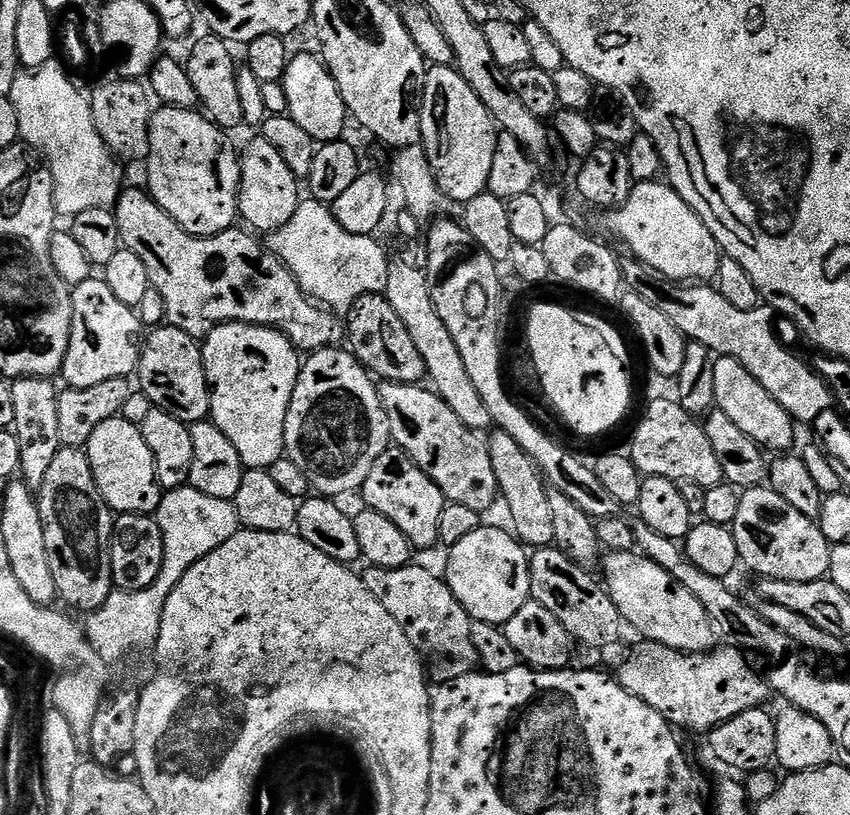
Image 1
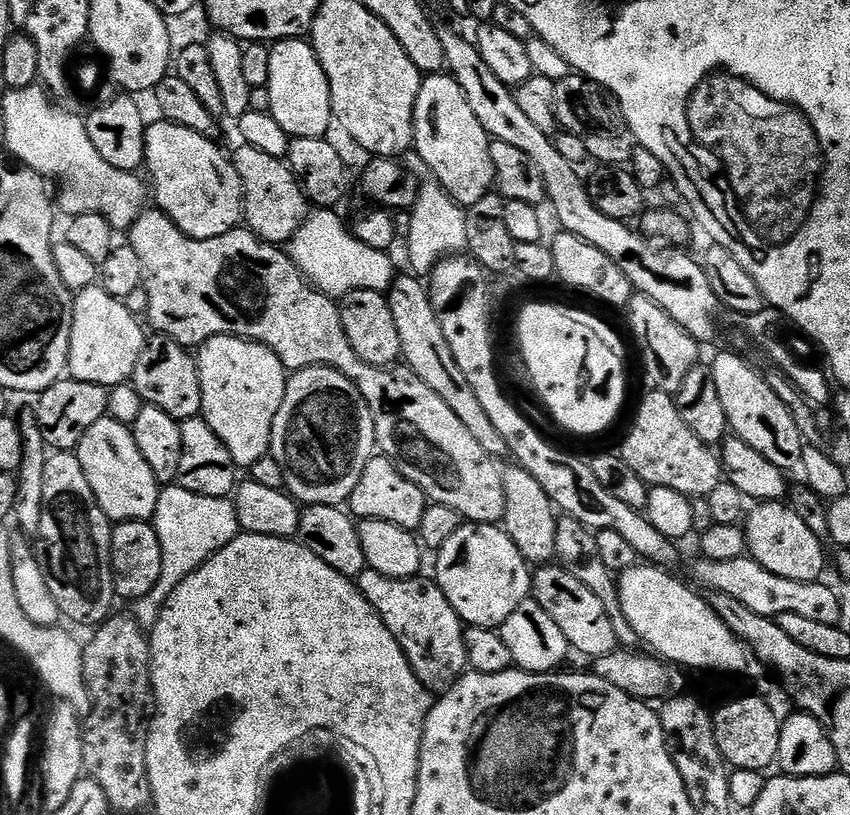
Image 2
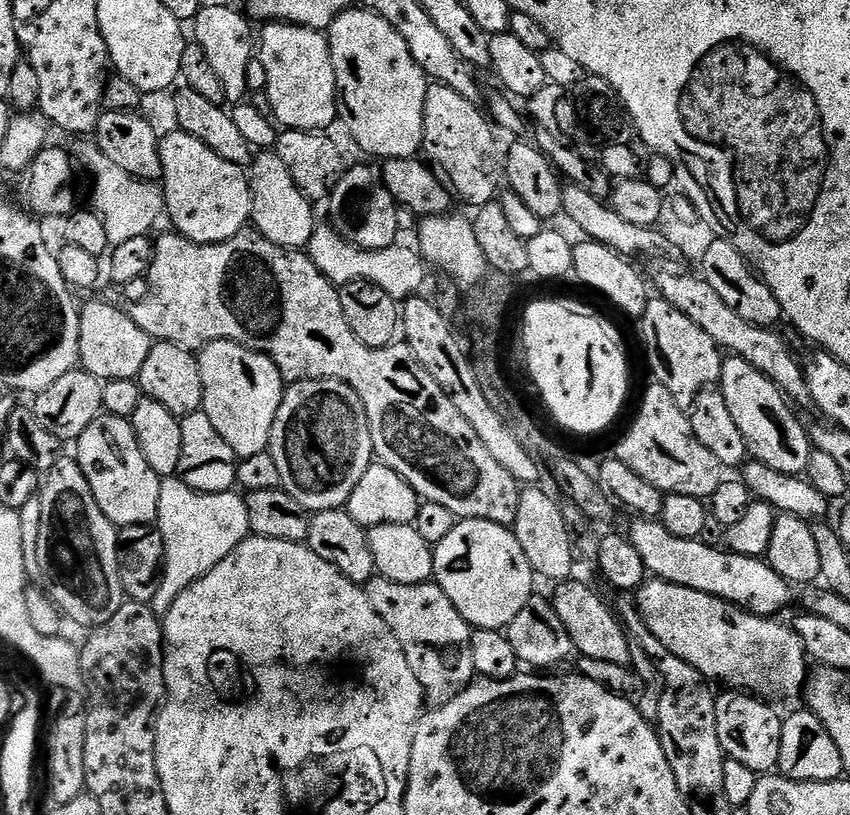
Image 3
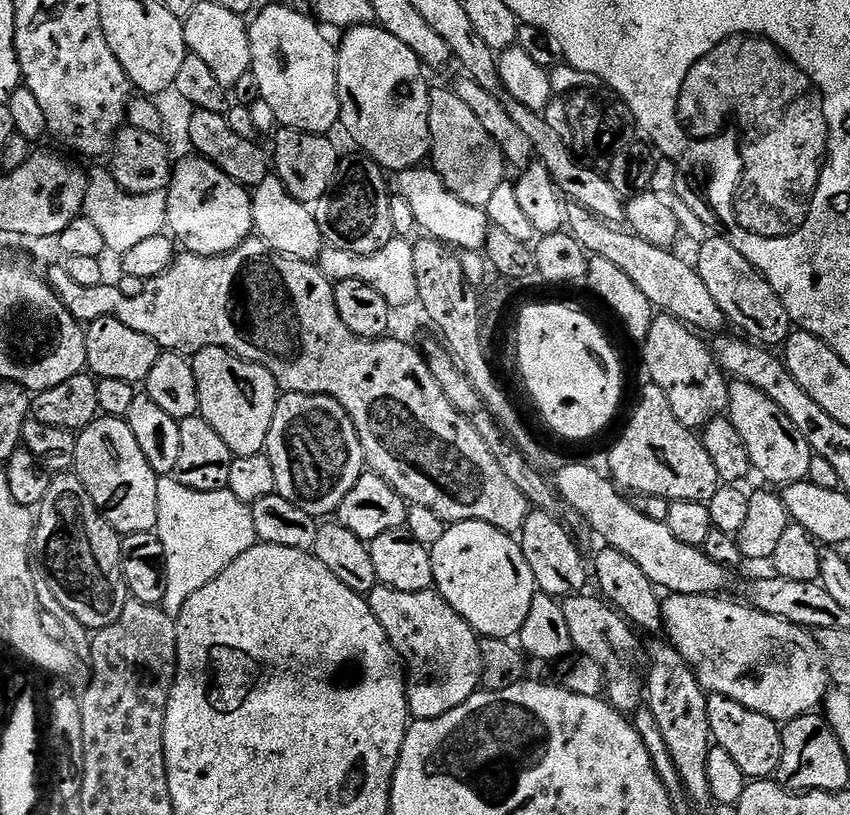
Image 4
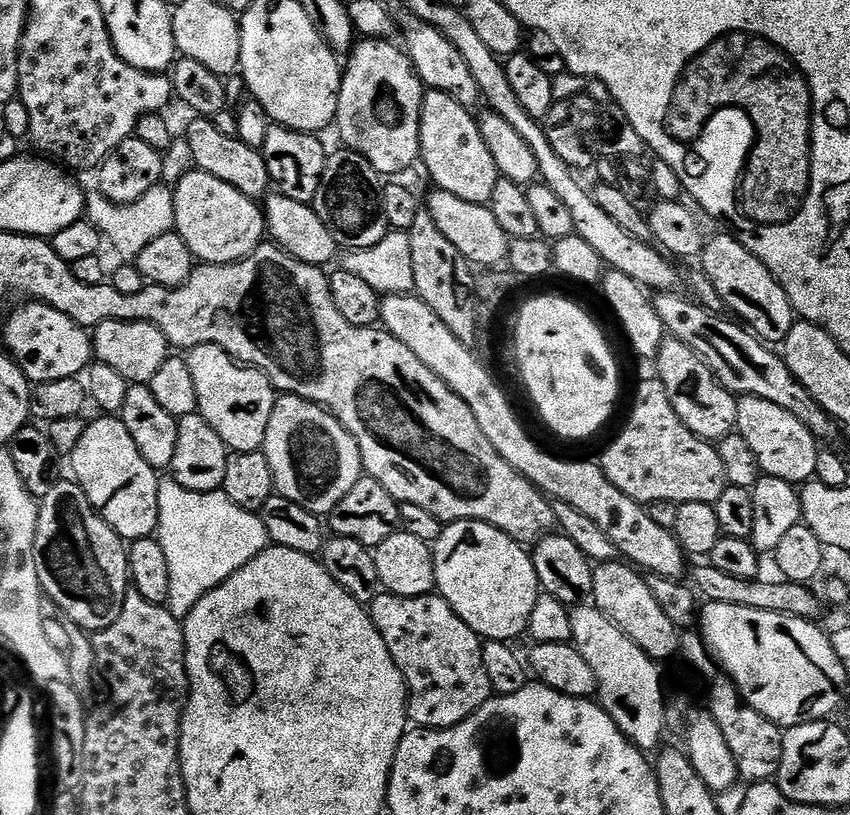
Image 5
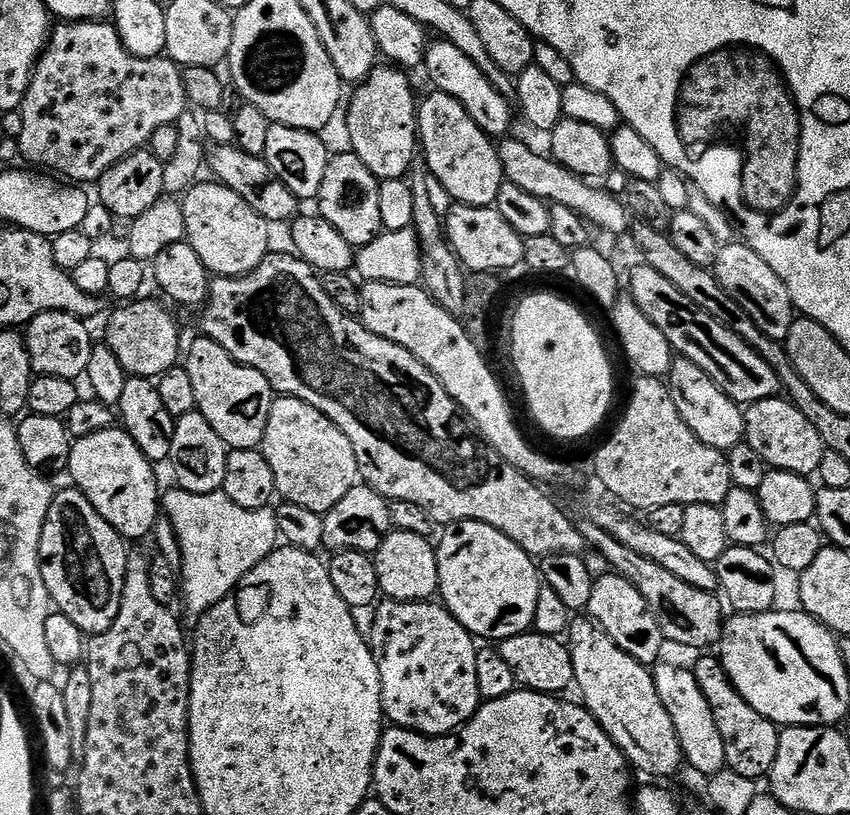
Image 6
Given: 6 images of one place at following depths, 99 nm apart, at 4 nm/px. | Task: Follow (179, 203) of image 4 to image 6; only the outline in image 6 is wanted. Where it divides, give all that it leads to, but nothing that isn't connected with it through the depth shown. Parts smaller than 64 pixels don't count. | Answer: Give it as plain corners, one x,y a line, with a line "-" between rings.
197,182
183,197
187,243
198,250
198,258
202,258
213,277
245,276
270,255
269,221
246,206
246,202
242,202
242,198
234,194
234,190
219,182
211,183

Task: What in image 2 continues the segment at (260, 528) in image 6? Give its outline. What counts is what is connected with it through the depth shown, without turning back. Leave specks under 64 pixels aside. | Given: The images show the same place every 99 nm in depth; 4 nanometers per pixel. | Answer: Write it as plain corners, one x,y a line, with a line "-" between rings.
168,486
161,491
154,527
158,542
162,542
162,578
158,578
158,586
154,586
154,590
150,590
146,598
135,601
130,609
131,615
145,630
151,630
158,622
164,604
170,594
174,594
178,582
201,568
210,557
242,532
235,503
231,499
204,497
179,486

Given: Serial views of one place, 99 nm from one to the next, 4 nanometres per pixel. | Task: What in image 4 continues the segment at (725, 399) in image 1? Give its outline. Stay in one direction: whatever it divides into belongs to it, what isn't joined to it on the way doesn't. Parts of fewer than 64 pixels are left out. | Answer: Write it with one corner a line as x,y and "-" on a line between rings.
732,380
728,385
726,415
734,430
742,434
742,442
746,442
746,451
750,454
750,462
757,473
760,471
770,483
777,486
796,484
808,479
814,455
812,447
806,442
802,430
798,430
798,426
786,418
786,410
782,410
778,402
746,382

